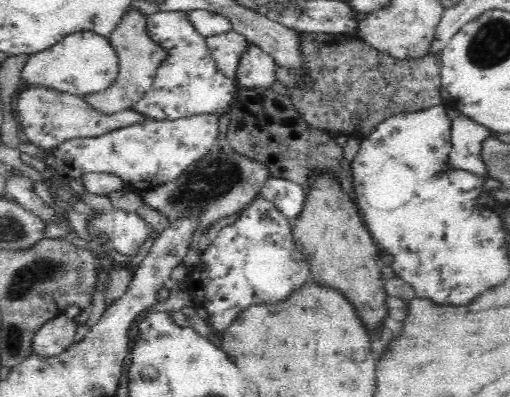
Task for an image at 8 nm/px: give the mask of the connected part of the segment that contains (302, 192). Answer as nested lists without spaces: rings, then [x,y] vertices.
[[[270,176],[261,186],[259,196],[272,202],[287,218],[298,218],[305,204],[306,189],[293,180]]]

